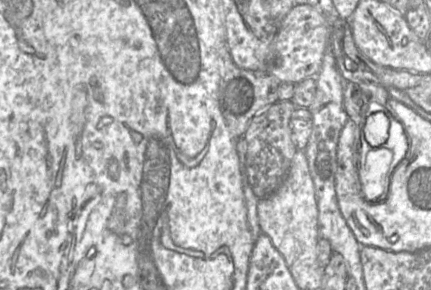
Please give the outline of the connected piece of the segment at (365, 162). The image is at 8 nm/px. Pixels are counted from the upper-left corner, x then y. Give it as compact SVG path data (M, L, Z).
M362 123L358 124L358 128L358 175L361 191L366 201L374 203L383 193L393 154L389 149L370 146L365 139Z

